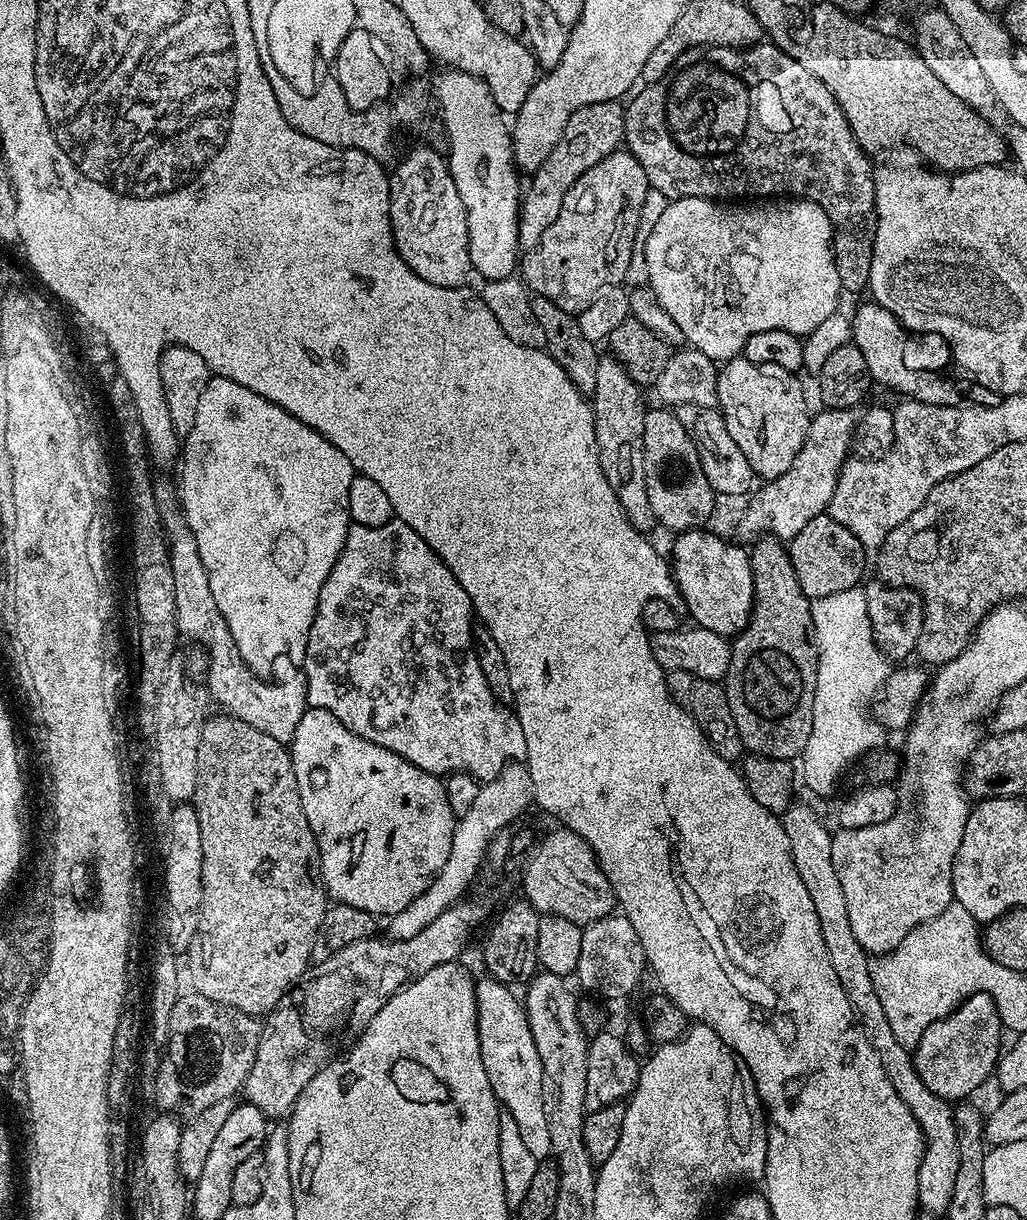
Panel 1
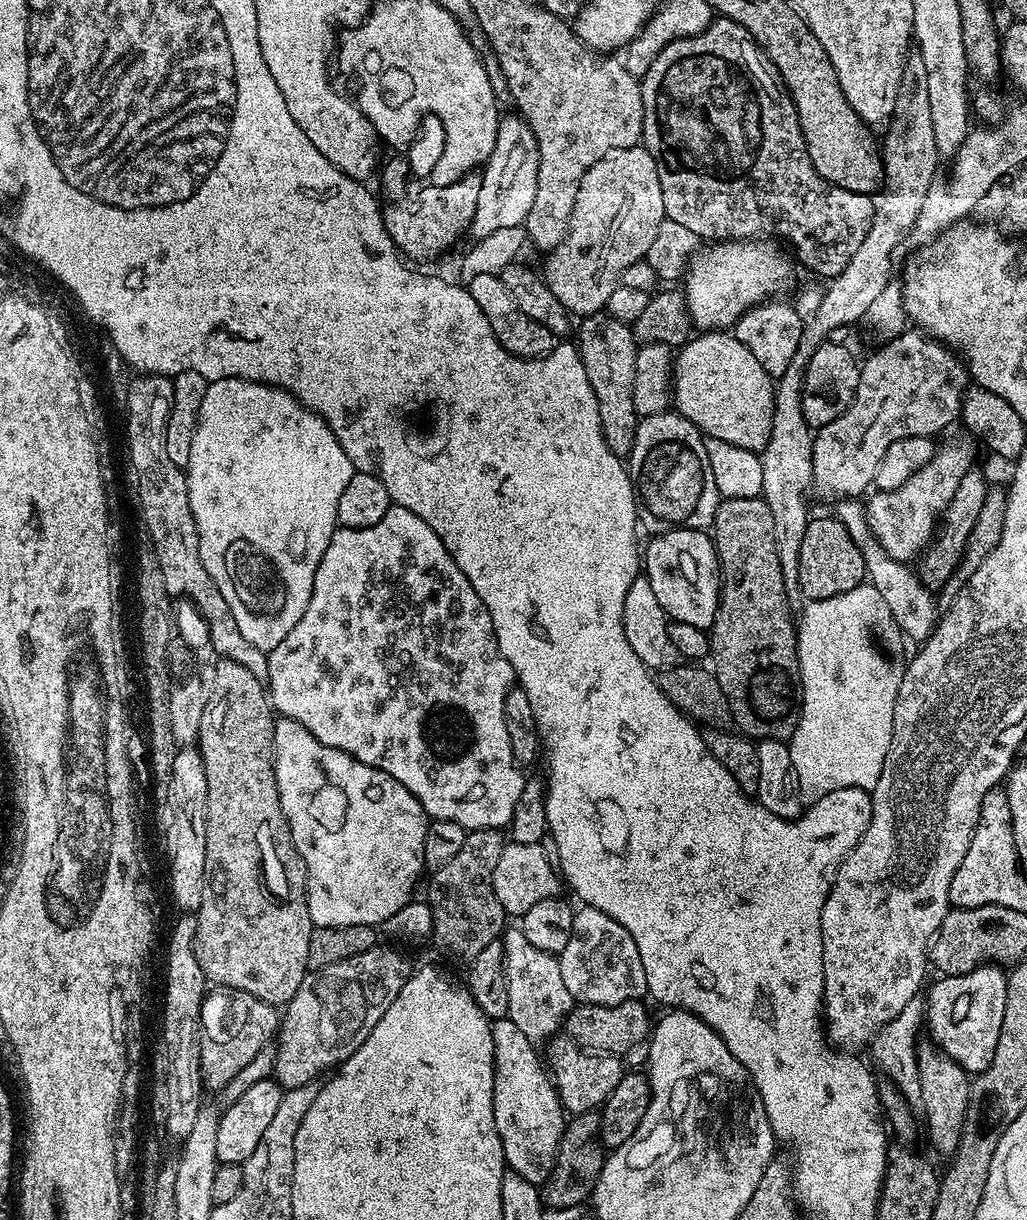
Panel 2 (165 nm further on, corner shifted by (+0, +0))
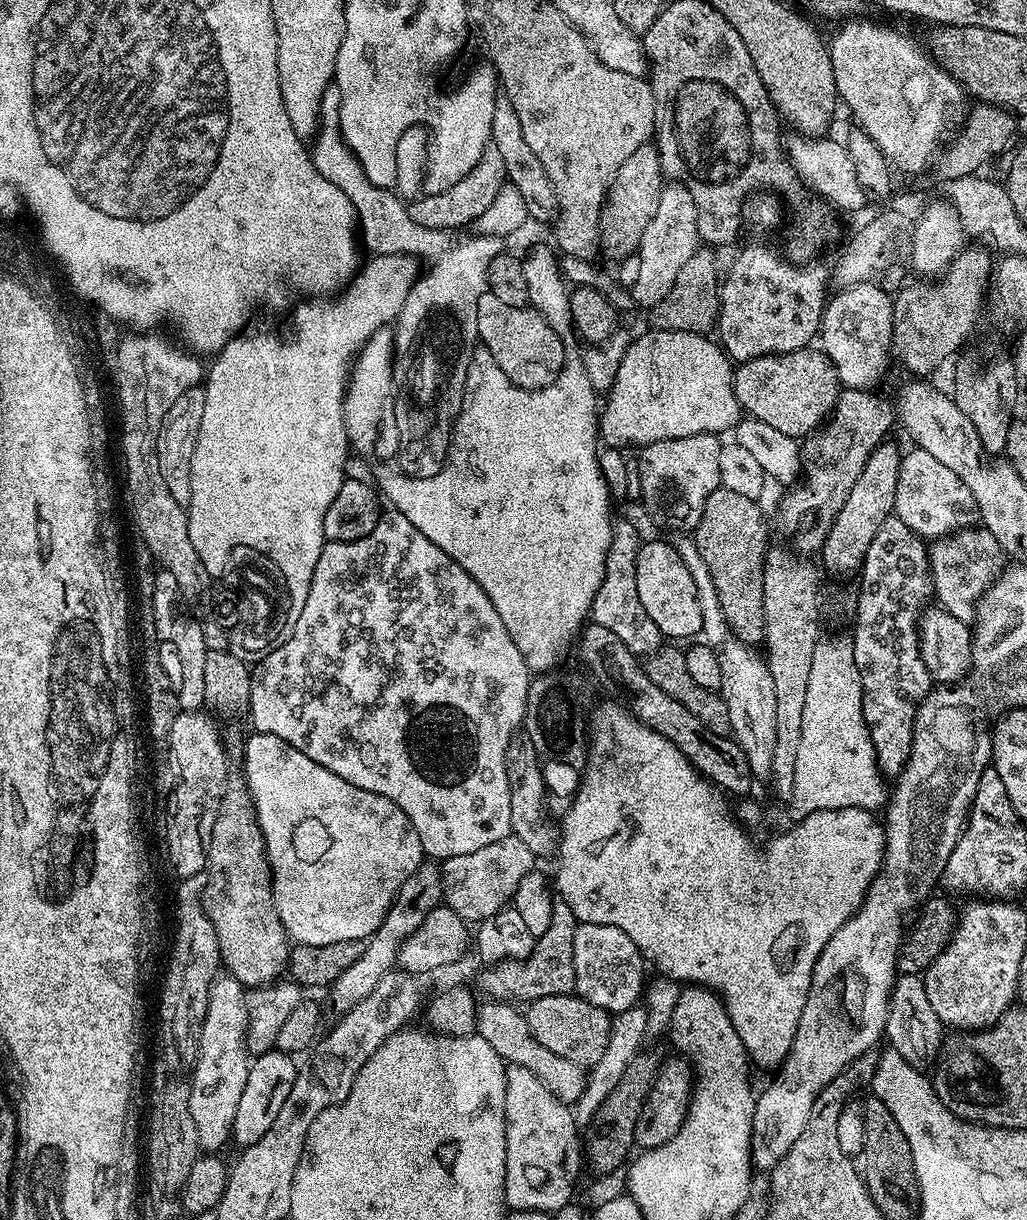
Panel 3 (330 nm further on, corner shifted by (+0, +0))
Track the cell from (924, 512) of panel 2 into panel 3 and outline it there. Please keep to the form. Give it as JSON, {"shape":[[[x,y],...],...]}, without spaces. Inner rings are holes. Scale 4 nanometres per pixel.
{"shape":[[[972,526],[931,545],[930,567],[934,600],[944,611],[954,614],[963,624],[971,625],[976,619],[976,604],[982,594],[1000,575],[1006,556],[999,542],[982,526]]]}

